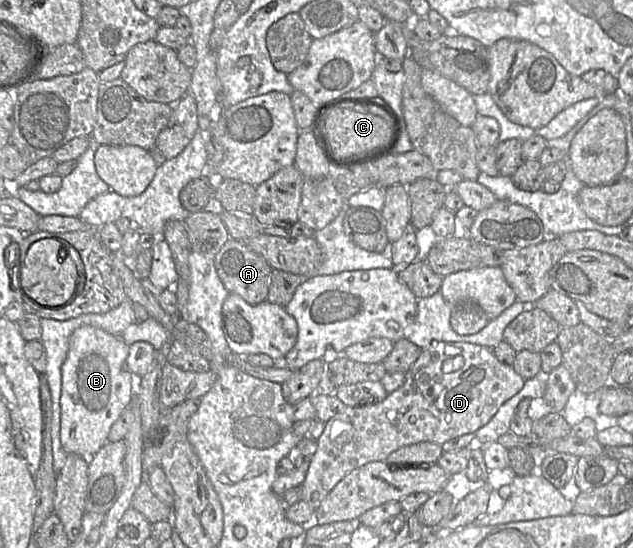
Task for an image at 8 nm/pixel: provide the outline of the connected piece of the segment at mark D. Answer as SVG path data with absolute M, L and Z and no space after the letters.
M434 343L423 349L405 373L404 384L384 400L345 407L326 423L300 485L302 501L317 507L352 470L367 463L385 461L397 449L420 442L442 445L459 436L475 433L499 408L525 385L511 365L501 363L492 348L466 343Z

